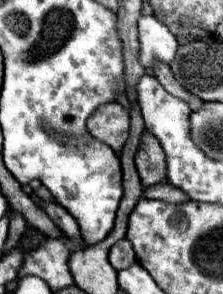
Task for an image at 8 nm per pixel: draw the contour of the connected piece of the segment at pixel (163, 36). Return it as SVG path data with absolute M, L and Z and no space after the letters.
M141 16L139 18L139 40L143 30L143 60L145 68L153 66L153 60L171 62L177 52L177 38L155 18L155 16Z

